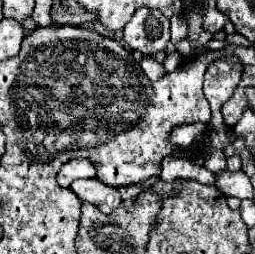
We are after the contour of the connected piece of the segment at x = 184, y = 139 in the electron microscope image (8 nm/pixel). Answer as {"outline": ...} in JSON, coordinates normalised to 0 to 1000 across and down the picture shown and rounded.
{"outline":[[[714,488],[714,496],[690,496],[667,512],[659,528],[659,551],[682,567],[682,575],[714,575],[714,583],[737,583],[753,575],[761,559],[761,535],[800,520],[800,488]]]}

